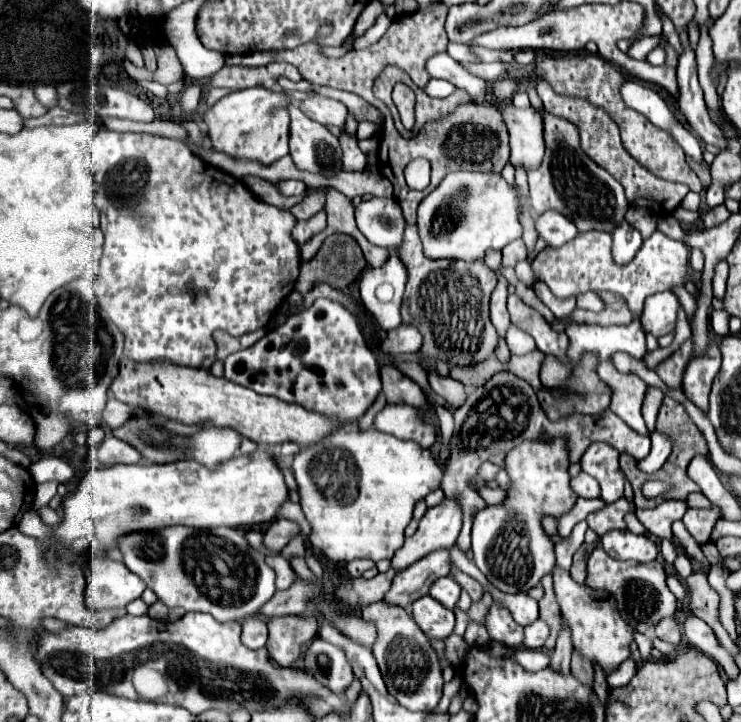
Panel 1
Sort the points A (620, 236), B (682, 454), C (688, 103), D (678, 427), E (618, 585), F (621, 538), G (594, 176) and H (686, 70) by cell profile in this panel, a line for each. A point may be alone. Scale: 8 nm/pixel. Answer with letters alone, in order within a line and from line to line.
A
B D
C H
E
F
G

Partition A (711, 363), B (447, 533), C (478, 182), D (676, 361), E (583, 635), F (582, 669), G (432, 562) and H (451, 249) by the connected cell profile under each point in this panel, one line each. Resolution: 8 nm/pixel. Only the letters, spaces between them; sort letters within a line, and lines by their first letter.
A
B
C H
D
E
F
G

